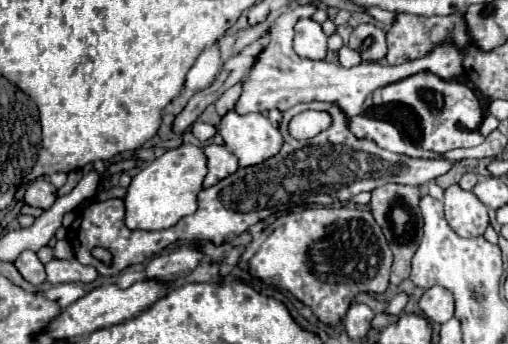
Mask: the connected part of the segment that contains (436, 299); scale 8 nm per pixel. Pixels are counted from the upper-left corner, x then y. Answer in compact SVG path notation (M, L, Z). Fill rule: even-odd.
M436 285L424 291L424 295L418 301L418 309L428 321L442 325L454 317L454 297L448 289Z

